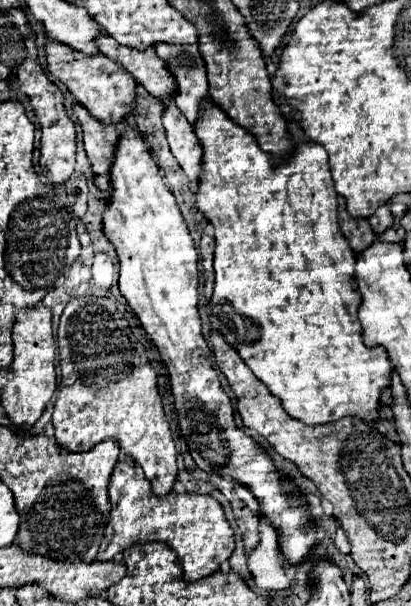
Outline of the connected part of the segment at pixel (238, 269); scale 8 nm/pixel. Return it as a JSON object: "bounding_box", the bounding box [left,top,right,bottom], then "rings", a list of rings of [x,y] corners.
{"bounding_box":[194,99,392,425],"rings":[[[204,99],[202,101],[202,111],[198,115],[198,123],[194,123],[194,133],[202,145],[202,171],[200,171],[200,181],[198,181],[198,191],[196,191],[196,207],[198,211],[214,225],[216,233],[216,251],[214,251],[214,271],[216,271],[216,283],[214,283],[214,295],[210,299],[210,311],[212,315],[220,321],[220,333],[224,339],[240,353],[244,363],[252,369],[252,373],[270,389],[272,395],[276,395],[282,401],[282,407],[286,413],[294,419],[302,419],[308,425],[320,425],[320,423],[330,423],[342,417],[360,417],[368,425],[378,417],[378,399],[380,391],[390,385],[390,371],[392,363],[386,355],[386,349],[382,347],[368,347],[364,345],[362,339],[362,327],[358,323],[356,311],[360,297],[354,291],[354,251],[350,251],[350,245],[346,243],[346,237],[340,231],[338,225],[338,215],[336,215],[336,191],[332,183],[332,175],[328,169],[328,155],[326,149],[320,143],[314,143],[312,139],[294,143],[294,149],[284,161],[278,161],[272,153],[266,153],[260,149],[258,141],[250,131],[244,127],[238,127],[224,111]]]}

